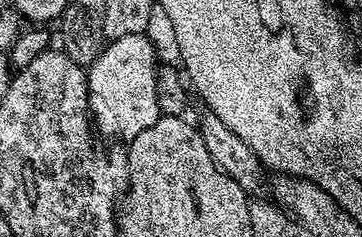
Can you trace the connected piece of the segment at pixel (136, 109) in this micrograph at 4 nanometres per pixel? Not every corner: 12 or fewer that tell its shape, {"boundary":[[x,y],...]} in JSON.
{"boundary":[[145,34],[87,68],[92,119],[117,142],[163,115]]}

